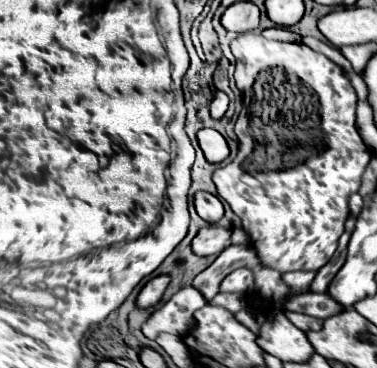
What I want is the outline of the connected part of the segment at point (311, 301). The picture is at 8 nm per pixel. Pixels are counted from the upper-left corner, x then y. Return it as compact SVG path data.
M314 292L300 294L300 296L292 298L286 304L286 308L290 312L302 312L302 314L308 314L308 316L314 316L314 318L322 318L322 320L342 312L342 306L330 294L314 294Z

